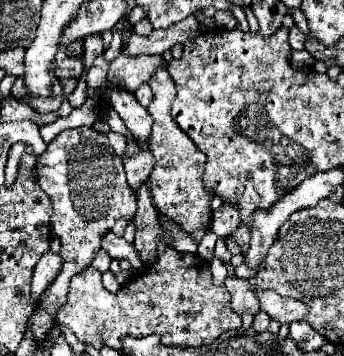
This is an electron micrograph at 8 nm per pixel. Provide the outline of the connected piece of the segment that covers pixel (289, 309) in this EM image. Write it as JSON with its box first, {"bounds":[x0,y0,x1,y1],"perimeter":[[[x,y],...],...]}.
{"bounds":[257,291,305,323],"perimeter":[[[261,291],[257,293],[261,309],[275,321],[283,323],[293,323],[305,319],[305,305],[301,301],[293,299],[281,299],[277,293],[273,295],[271,291]]]}

